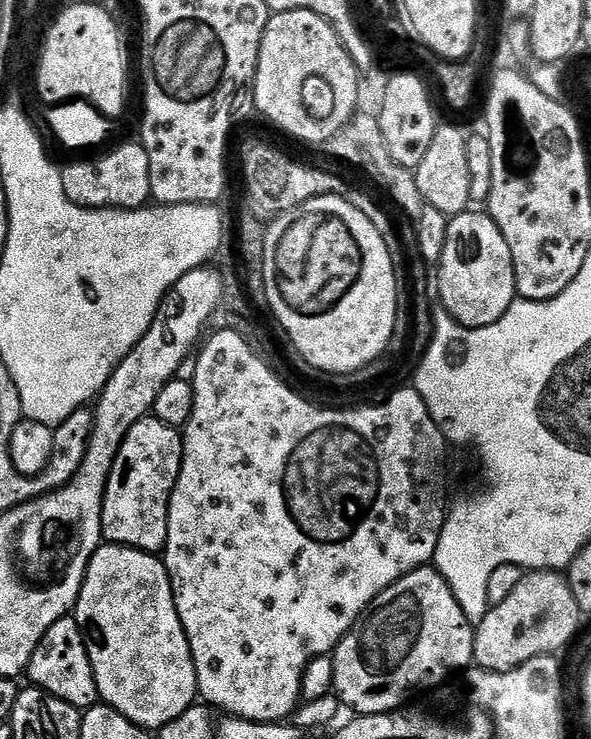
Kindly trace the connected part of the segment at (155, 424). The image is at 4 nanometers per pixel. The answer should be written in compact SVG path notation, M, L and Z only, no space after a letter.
M154 415L143 416L127 425L121 442L116 447L116 457L108 471L108 480L104 483L104 499L100 501L100 528L104 531L104 540L109 544L123 544L125 548L136 548L140 552L160 554L164 551L166 530L168 529L168 499L176 485L184 449L183 435L171 428Z

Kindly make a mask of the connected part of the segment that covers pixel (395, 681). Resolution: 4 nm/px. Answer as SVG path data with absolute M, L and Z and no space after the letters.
M432 566L416 568L400 576L398 582L389 588L383 588L364 607L359 618L353 622L352 629L336 643L331 653L335 695L345 709L353 708L353 713L361 716L381 716L397 711L415 688L428 683L436 684L446 679L455 668L467 669L473 663L473 635L473 625L458 606L442 574Z

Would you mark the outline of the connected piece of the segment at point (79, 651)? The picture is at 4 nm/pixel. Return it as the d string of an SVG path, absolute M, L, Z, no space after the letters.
M61 618L44 630L44 635L35 641L26 660L26 676L33 685L49 692L52 696L65 700L77 710L87 710L97 703L98 693L94 674L90 666L88 651L84 645L84 636L75 619Z

